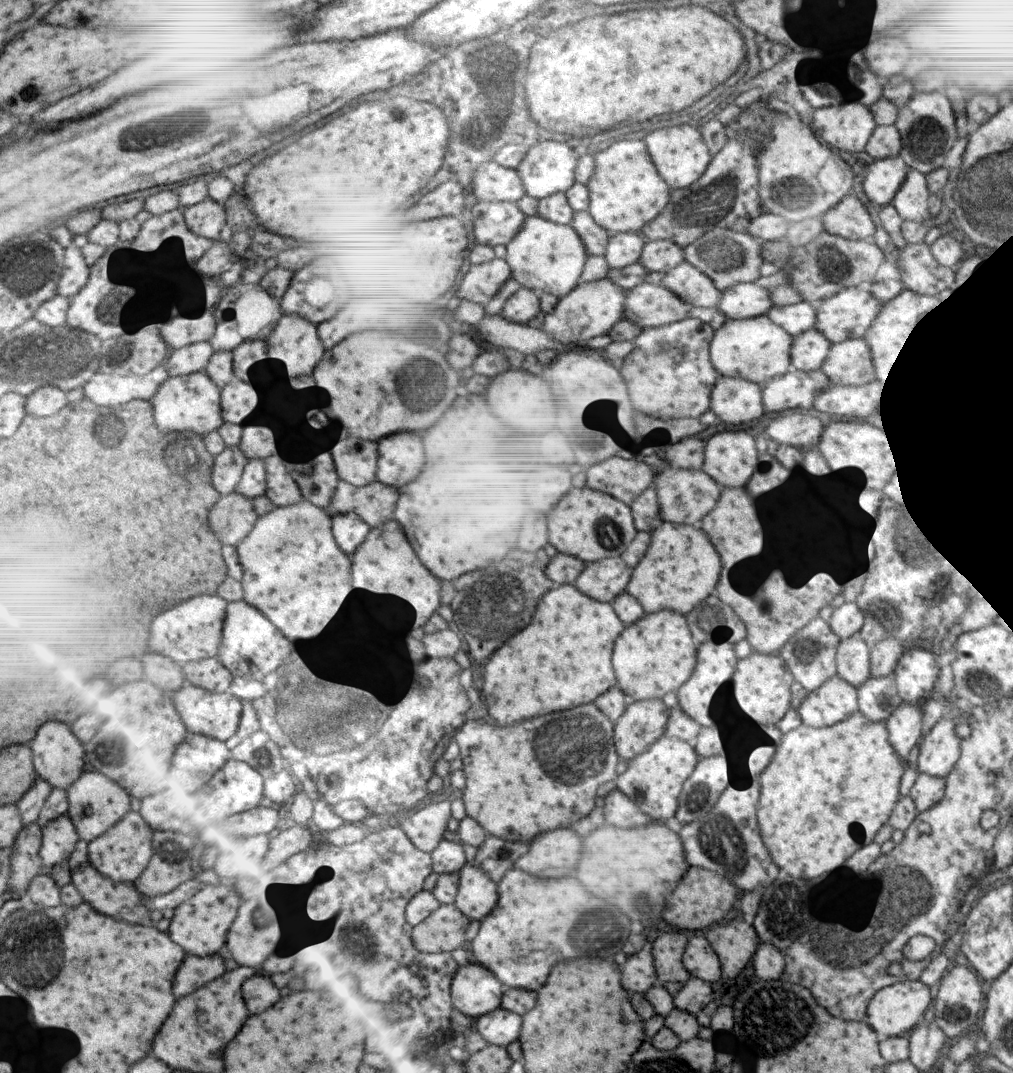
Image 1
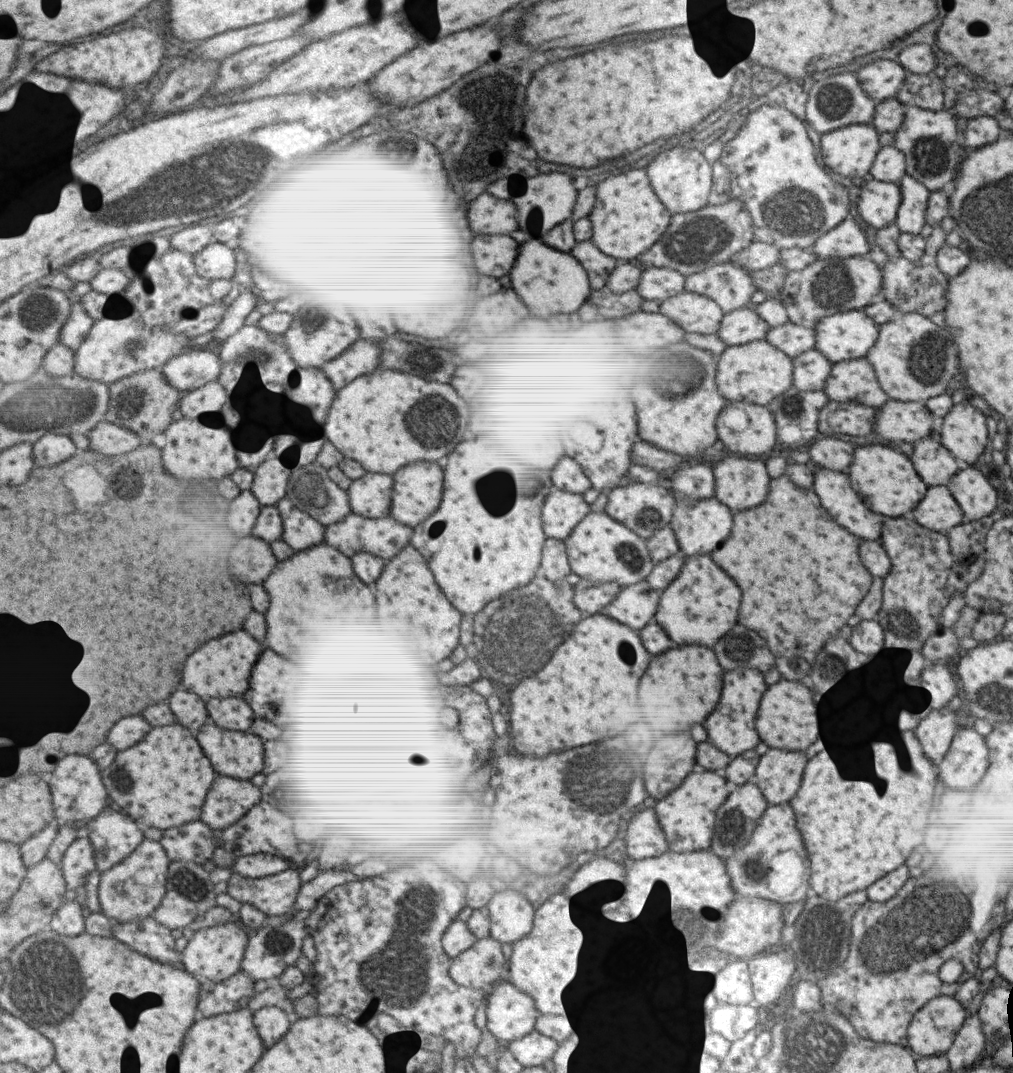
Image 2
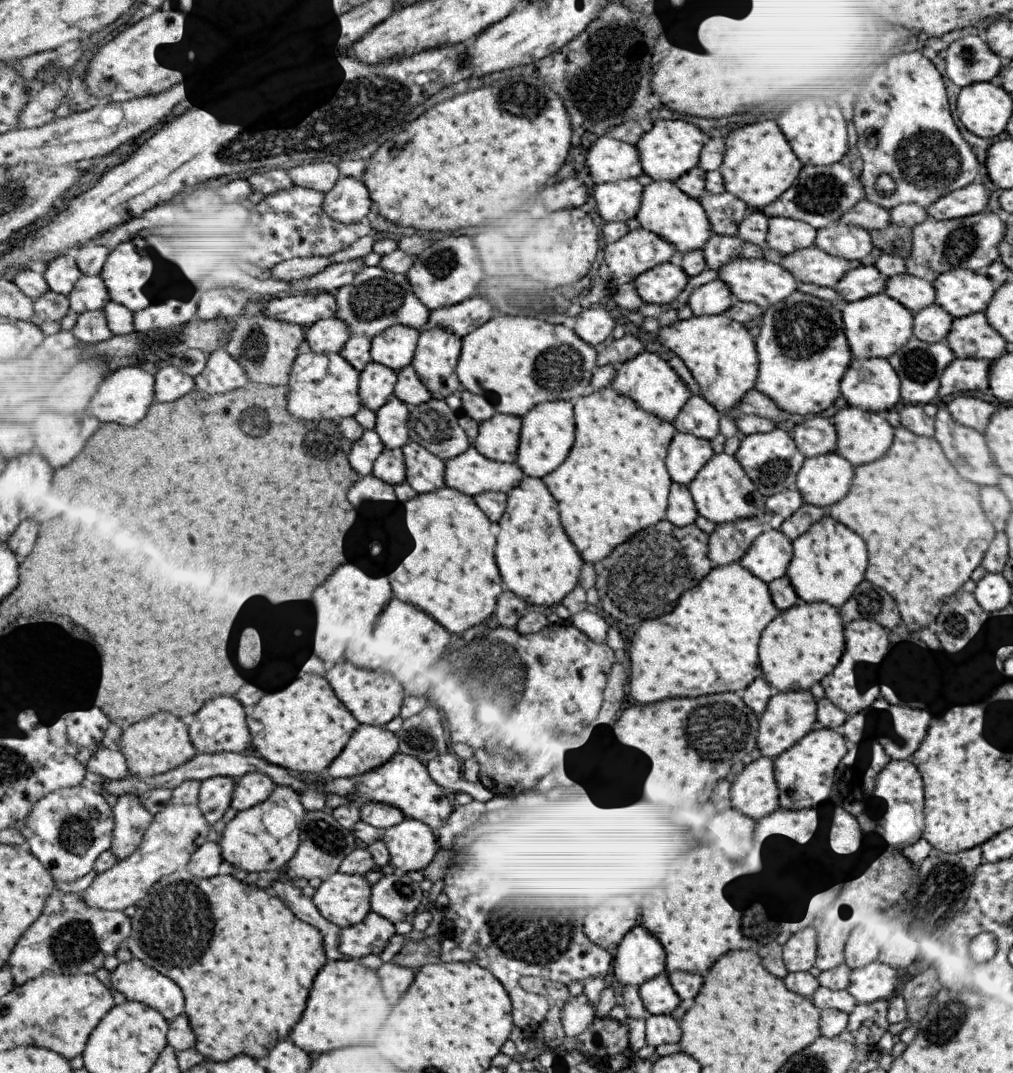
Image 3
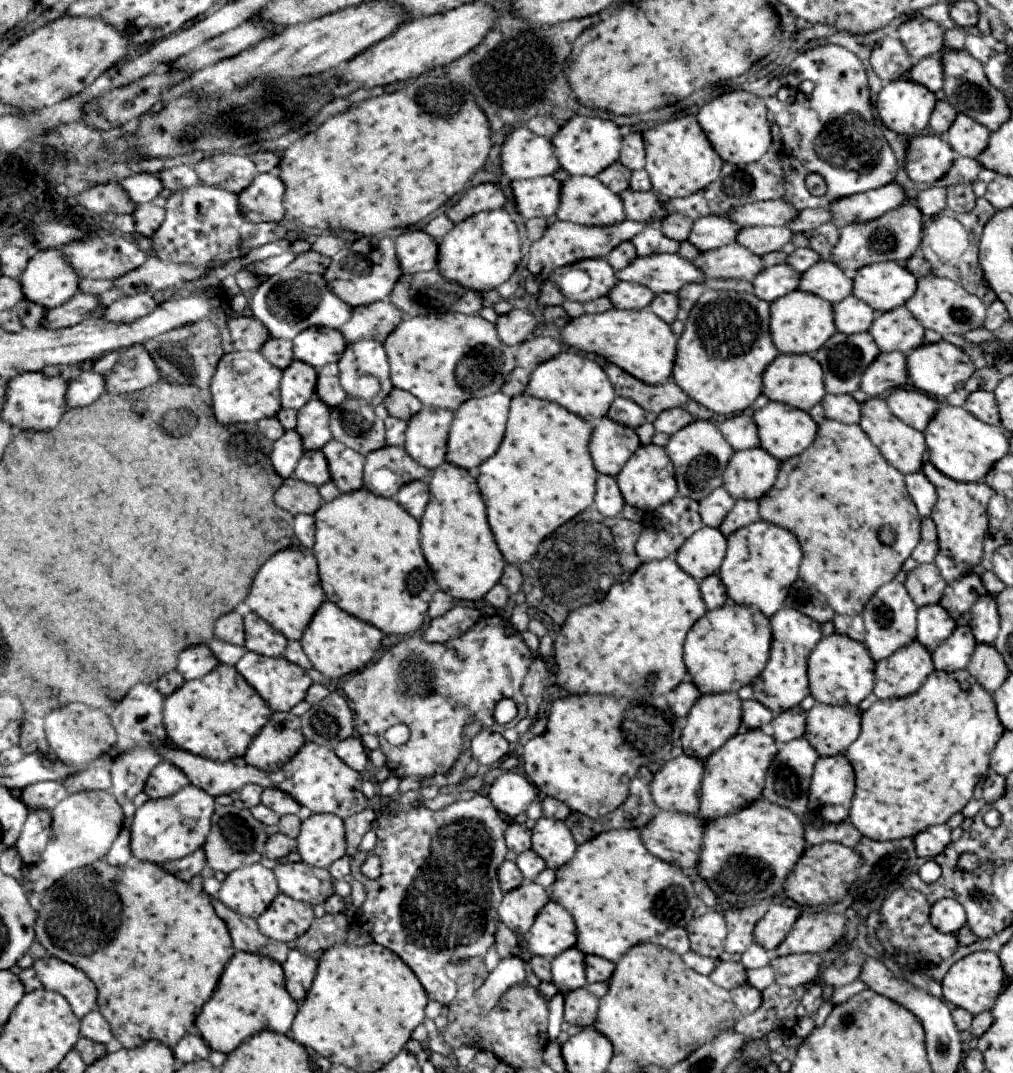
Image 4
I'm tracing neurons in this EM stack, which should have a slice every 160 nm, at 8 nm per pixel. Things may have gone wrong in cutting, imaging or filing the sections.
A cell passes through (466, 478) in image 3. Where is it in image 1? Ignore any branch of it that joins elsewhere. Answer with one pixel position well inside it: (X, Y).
(377, 503)

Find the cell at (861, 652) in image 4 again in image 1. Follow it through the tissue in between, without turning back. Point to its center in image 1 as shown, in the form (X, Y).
(759, 692)

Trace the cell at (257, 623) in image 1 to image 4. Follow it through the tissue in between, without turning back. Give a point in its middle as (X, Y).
(339, 644)

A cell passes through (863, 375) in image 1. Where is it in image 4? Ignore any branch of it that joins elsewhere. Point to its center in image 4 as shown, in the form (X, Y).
(896, 330)

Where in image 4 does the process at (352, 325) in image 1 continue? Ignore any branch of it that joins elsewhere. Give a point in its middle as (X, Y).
(376, 322)

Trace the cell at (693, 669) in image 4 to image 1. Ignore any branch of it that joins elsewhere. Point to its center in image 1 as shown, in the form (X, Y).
(653, 657)

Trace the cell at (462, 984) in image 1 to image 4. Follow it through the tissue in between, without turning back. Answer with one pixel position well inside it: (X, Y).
(555, 932)

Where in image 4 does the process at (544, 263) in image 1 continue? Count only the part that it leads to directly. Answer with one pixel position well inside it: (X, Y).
(586, 201)

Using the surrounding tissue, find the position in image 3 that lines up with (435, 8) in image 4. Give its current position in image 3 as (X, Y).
(511, 12)

